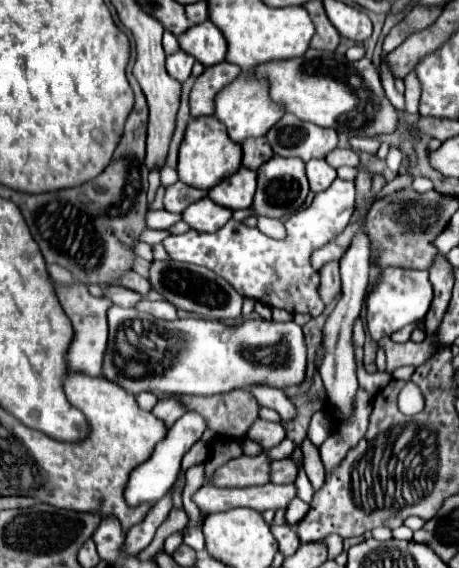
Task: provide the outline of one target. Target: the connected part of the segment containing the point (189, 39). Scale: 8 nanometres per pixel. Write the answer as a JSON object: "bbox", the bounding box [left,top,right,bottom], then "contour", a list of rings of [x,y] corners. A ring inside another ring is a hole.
{"bbox":[179,20,227,66],"contour":[[[205,20],[203,24],[191,26],[185,34],[179,36],[179,44],[185,52],[195,56],[203,66],[213,66],[225,60],[227,54],[227,42],[221,30]]]}

